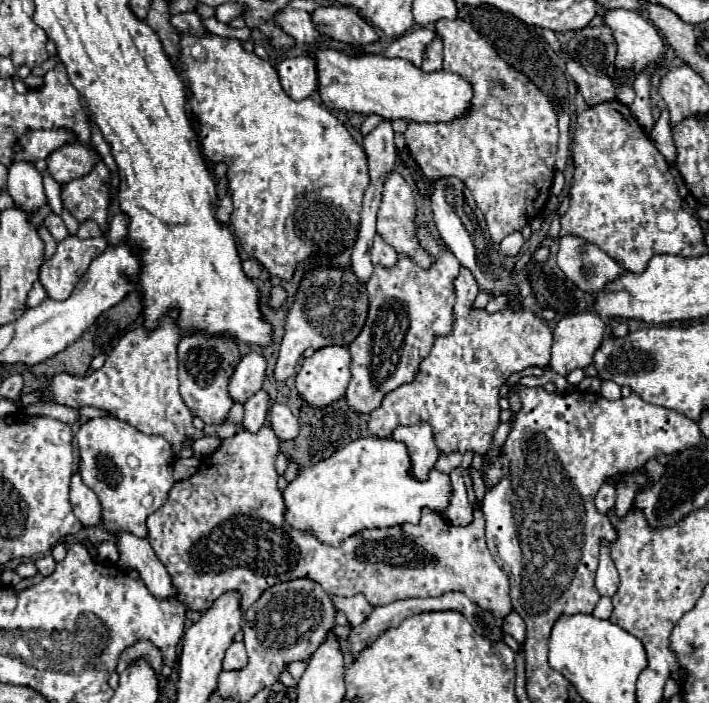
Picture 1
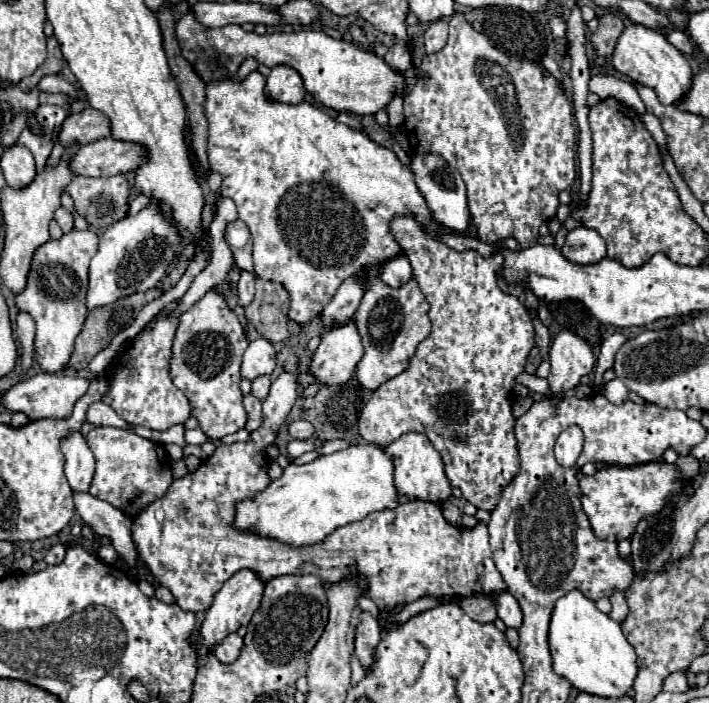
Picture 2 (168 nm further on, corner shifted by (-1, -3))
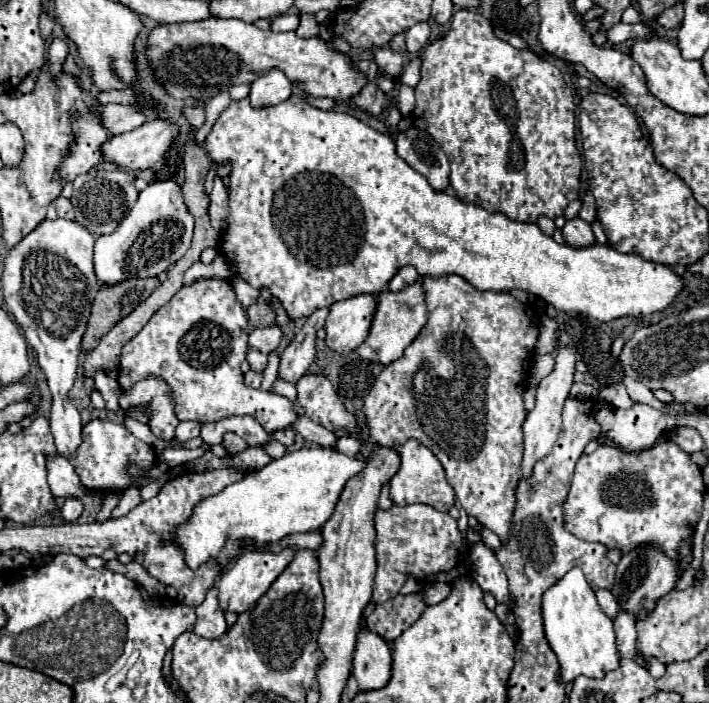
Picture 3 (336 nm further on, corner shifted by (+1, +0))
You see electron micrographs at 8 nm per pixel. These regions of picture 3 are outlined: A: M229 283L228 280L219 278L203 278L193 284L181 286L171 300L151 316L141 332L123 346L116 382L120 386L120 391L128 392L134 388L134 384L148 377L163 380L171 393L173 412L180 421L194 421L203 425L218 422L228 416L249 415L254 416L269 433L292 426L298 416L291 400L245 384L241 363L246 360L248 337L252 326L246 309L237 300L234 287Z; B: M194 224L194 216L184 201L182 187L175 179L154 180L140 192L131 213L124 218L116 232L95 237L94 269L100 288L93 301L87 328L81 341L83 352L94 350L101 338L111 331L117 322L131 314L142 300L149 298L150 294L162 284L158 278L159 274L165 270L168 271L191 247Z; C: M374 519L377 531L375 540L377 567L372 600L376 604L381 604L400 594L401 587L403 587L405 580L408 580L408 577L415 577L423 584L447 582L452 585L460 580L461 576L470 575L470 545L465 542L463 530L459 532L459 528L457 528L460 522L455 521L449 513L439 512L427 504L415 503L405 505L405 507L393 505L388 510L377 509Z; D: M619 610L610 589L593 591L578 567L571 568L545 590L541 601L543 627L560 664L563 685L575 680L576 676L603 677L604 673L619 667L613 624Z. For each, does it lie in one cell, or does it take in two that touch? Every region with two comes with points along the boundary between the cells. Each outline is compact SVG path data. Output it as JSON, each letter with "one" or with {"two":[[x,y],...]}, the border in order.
{"A":"one","B":{"two":[[157,277],[129,277],[115,283],[100,286]]},"C":"one","D":{"two":[[595,591],[594,594],[598,606],[612,621]]}}

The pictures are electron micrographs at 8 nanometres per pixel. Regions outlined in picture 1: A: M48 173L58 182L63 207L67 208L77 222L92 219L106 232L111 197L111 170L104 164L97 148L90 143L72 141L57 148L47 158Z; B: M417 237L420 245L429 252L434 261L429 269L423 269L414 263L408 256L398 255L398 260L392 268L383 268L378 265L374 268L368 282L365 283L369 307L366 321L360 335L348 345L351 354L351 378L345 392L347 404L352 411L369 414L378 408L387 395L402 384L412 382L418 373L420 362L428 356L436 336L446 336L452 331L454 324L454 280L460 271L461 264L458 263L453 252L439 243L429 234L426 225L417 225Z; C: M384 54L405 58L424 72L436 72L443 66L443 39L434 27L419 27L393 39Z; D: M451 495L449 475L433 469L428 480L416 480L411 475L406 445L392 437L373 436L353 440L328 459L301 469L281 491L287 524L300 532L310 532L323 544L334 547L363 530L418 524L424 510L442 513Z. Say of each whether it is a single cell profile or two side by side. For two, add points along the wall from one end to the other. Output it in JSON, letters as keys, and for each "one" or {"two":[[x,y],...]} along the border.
{"A":{"two":[[102,161],[85,175],[75,177],[60,186]]},"B":"one","C":{"two":[[437,34],[426,46],[422,54],[421,66]]},"D":"one"}

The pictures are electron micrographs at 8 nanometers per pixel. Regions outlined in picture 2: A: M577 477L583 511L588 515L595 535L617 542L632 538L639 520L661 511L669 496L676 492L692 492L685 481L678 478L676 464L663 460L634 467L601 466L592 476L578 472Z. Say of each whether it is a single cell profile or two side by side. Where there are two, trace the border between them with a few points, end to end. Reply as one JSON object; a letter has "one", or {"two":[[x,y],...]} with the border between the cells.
{"A":"one"}

